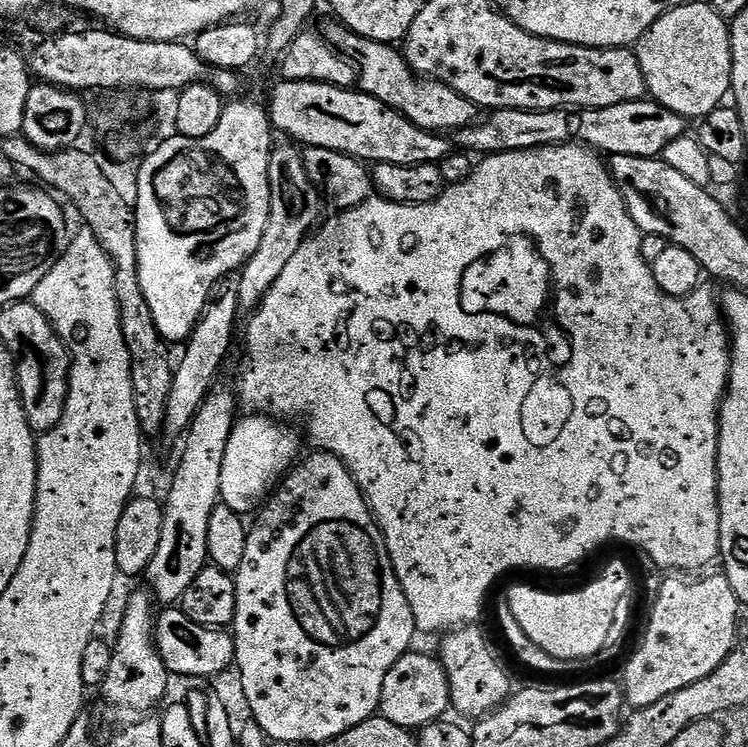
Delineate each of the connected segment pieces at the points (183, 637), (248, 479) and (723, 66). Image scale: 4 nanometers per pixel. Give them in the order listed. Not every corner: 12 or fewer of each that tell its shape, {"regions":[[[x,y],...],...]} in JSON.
{"regions":[[[168,606],[154,620],[169,673],[213,678],[233,665],[231,631]],[[241,415],[220,475],[222,503],[255,513],[297,459],[295,434]],[[711,3],[662,14],[634,45],[647,95],[703,118],[732,90]]]}

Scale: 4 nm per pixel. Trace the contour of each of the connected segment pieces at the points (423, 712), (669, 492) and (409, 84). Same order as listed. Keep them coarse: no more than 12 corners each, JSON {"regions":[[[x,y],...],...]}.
{"regions":[[[405,652],[379,715],[409,730],[437,723],[452,691],[439,659]],[[583,143],[309,235],[241,401],[421,633],[720,554],[721,305]],[[330,40],[359,91],[428,132],[477,123],[470,98],[412,71],[399,47]]]}

